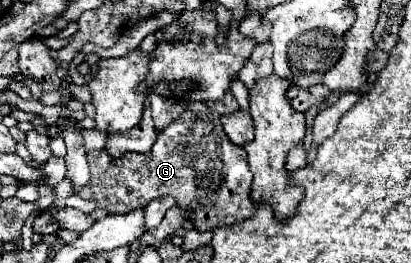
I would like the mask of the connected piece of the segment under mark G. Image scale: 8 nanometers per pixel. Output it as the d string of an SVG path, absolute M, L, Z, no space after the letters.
M194 104L190 112L178 124L172 124L166 128L166 132L160 132L152 150L148 154L136 154L130 152L122 156L120 160L114 160L106 156L106 150L90 152L88 154L88 166L90 166L90 184L78 192L84 200L94 202L96 208L106 210L108 214L128 214L132 210L144 208L146 202L158 198L158 196L174 196L176 206L190 206L192 214L188 216L188 226L198 232L212 232L216 226L234 224L238 220L248 220L256 212L256 204L250 198L252 188L252 172L246 162L246 152L240 146L230 144L226 140L226 134L220 124L220 116L214 116L206 104Z

